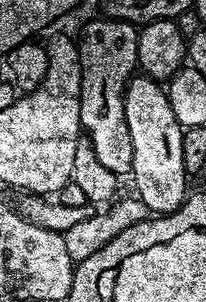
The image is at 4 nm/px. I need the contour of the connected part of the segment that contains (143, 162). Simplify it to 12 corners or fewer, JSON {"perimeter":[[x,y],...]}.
{"perimeter":[[133,75],[124,91],[135,195],[149,213],[189,195],[185,129],[165,85]]}

